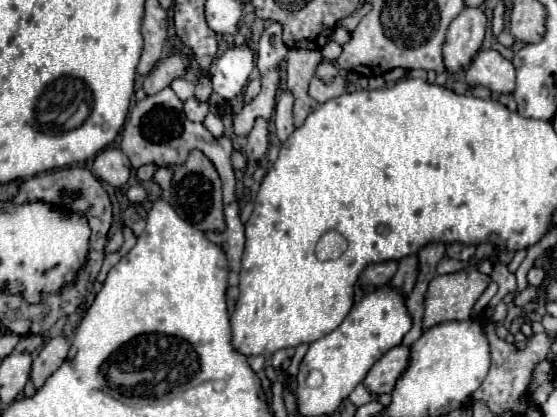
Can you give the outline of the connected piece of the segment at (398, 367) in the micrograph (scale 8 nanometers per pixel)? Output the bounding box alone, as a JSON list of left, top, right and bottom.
[366,346,408,394]

